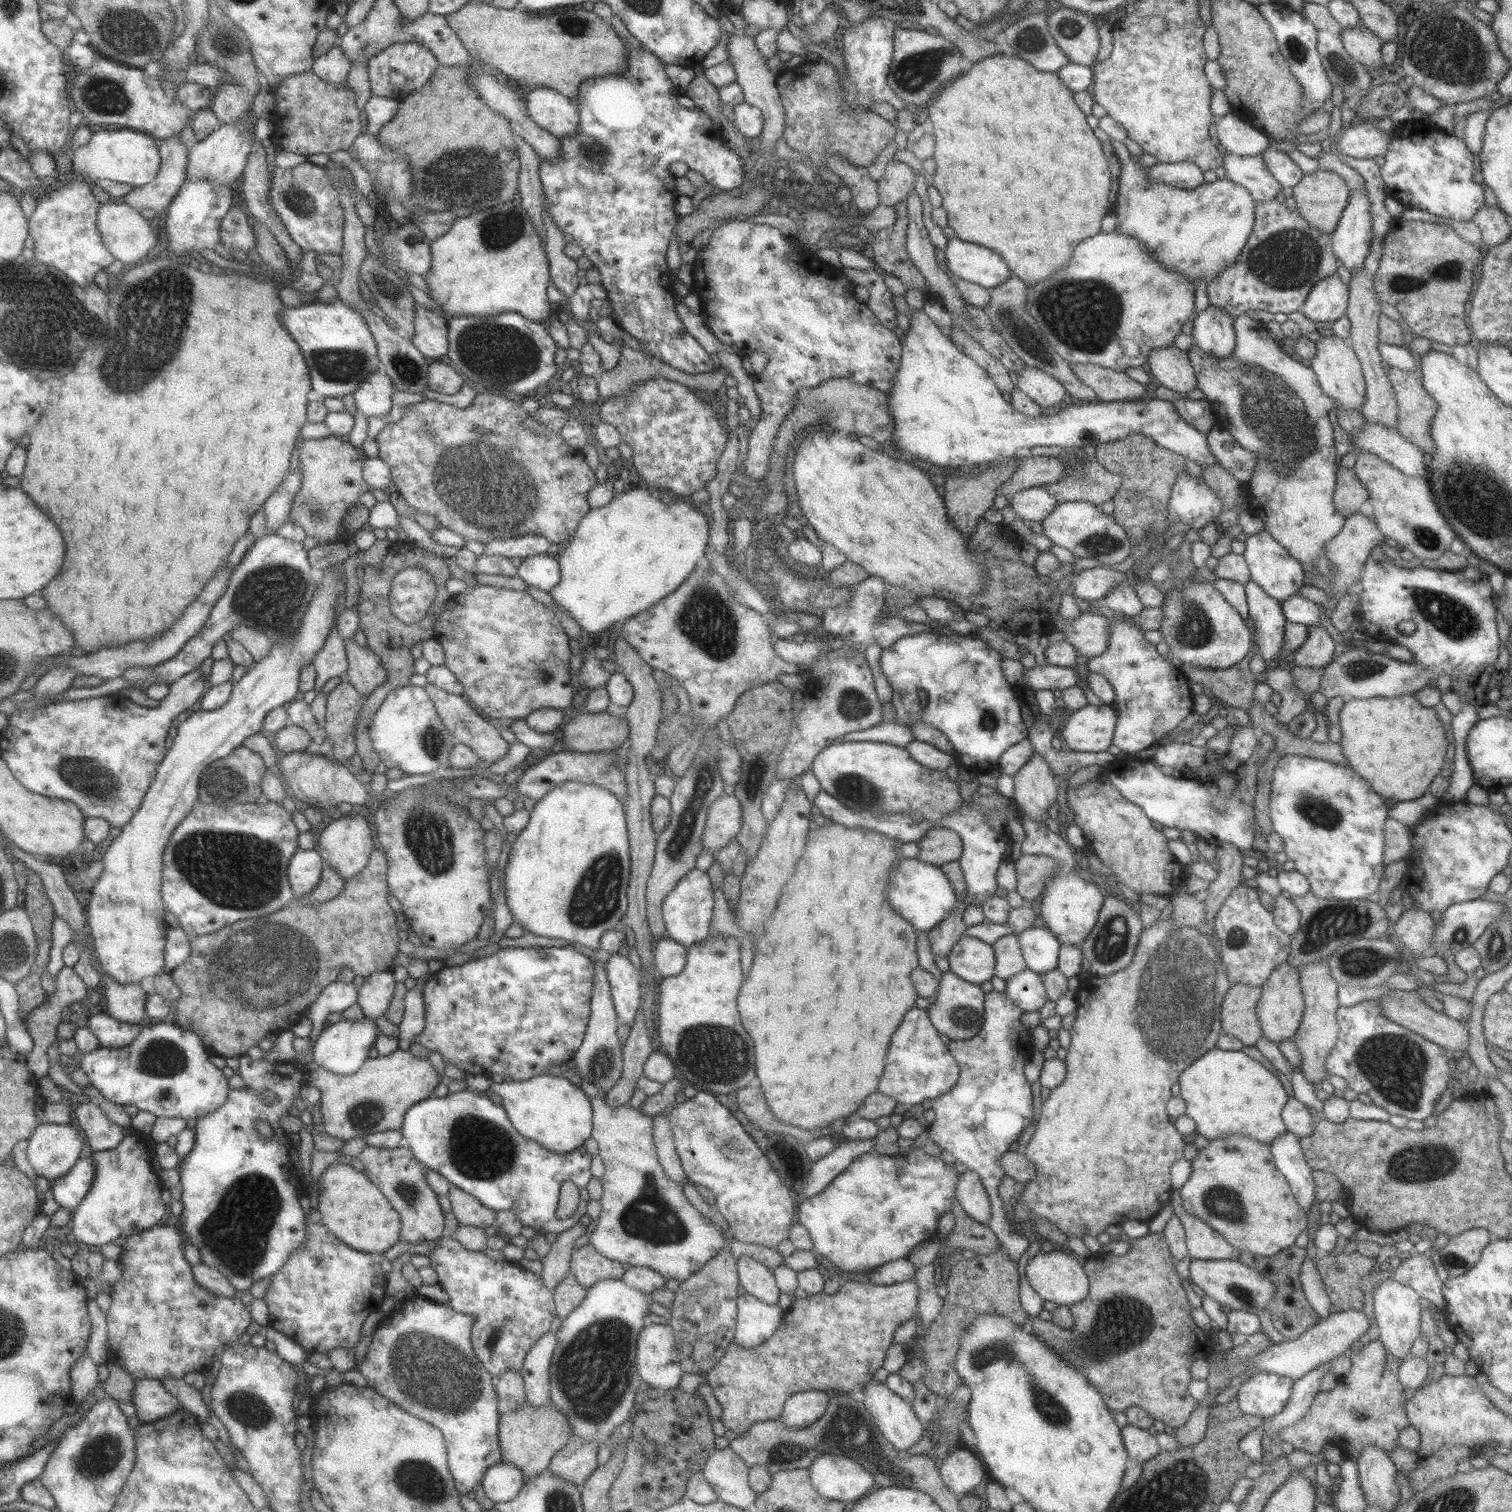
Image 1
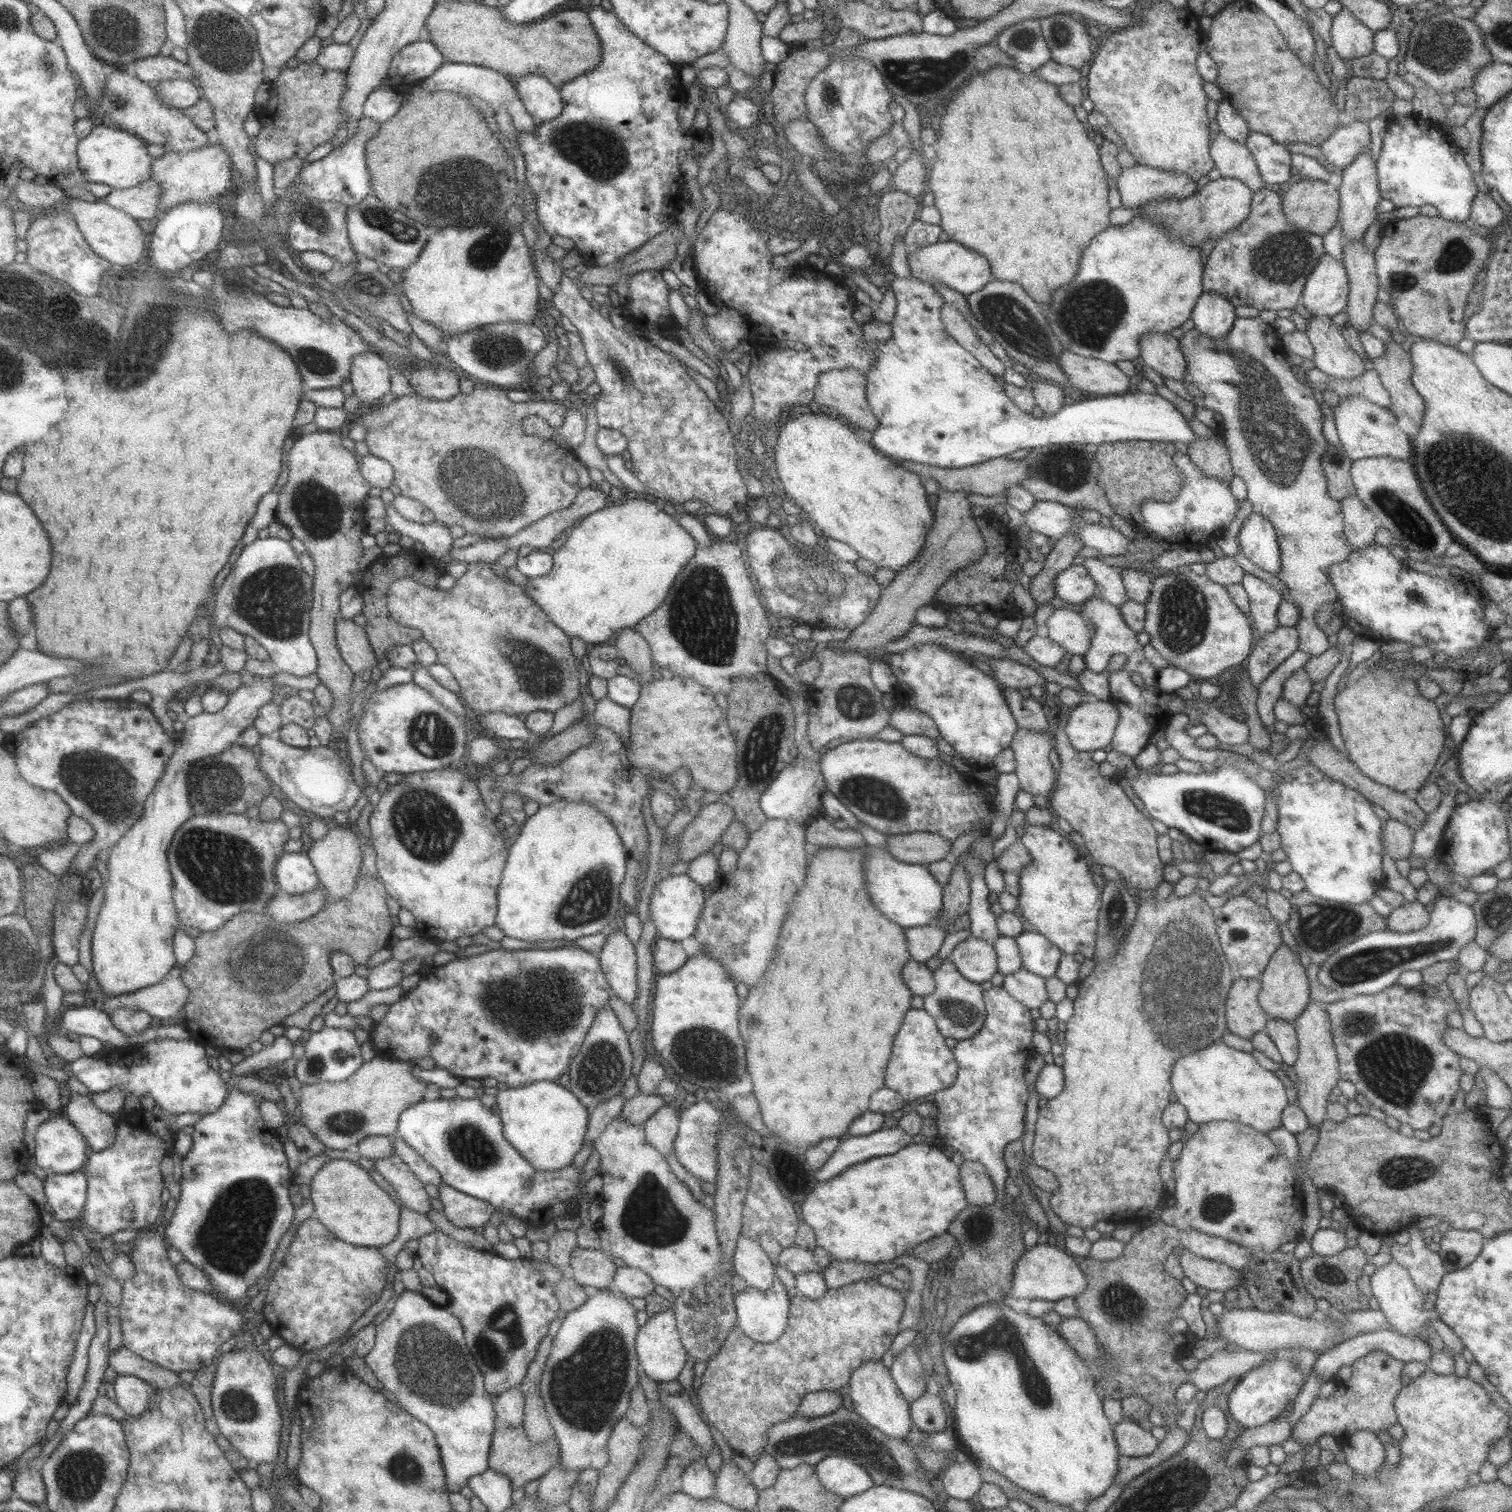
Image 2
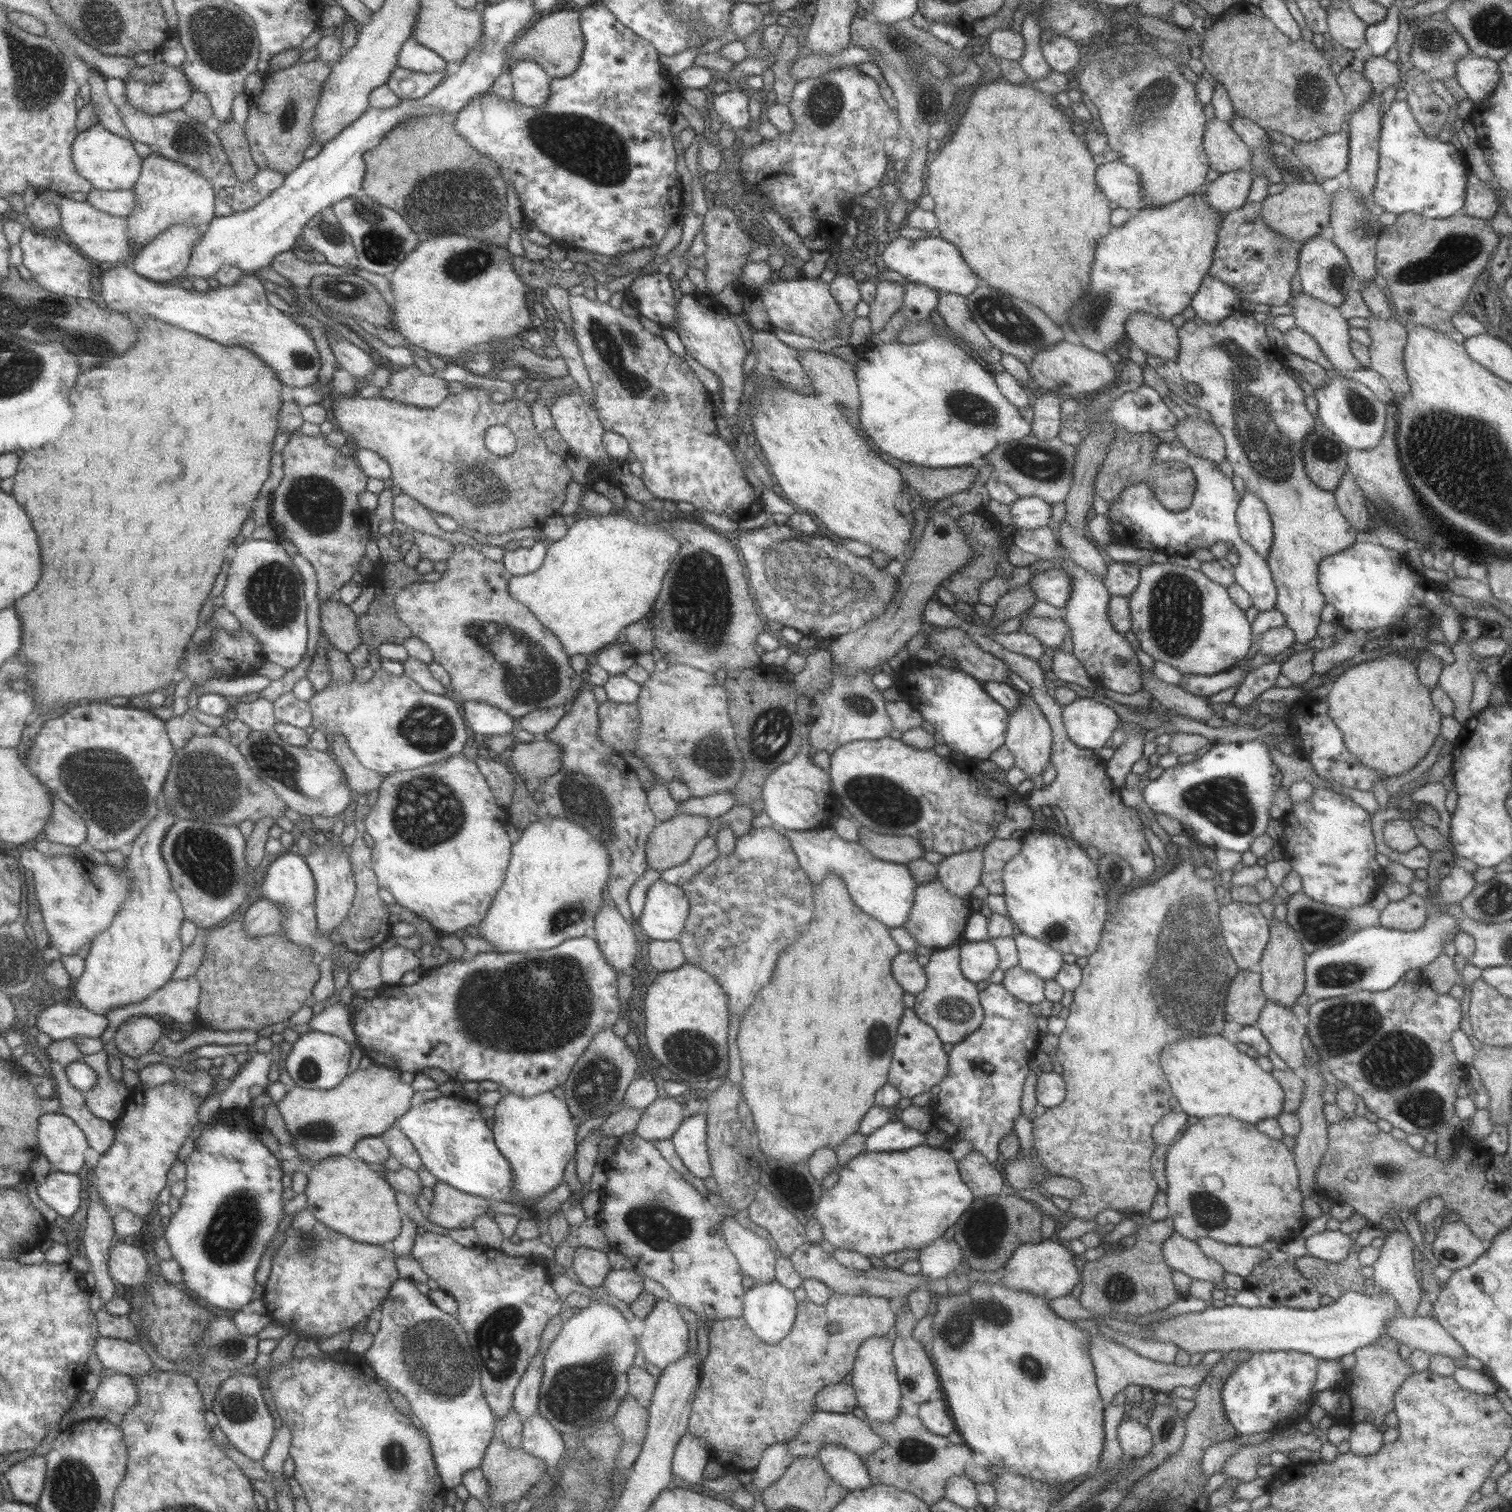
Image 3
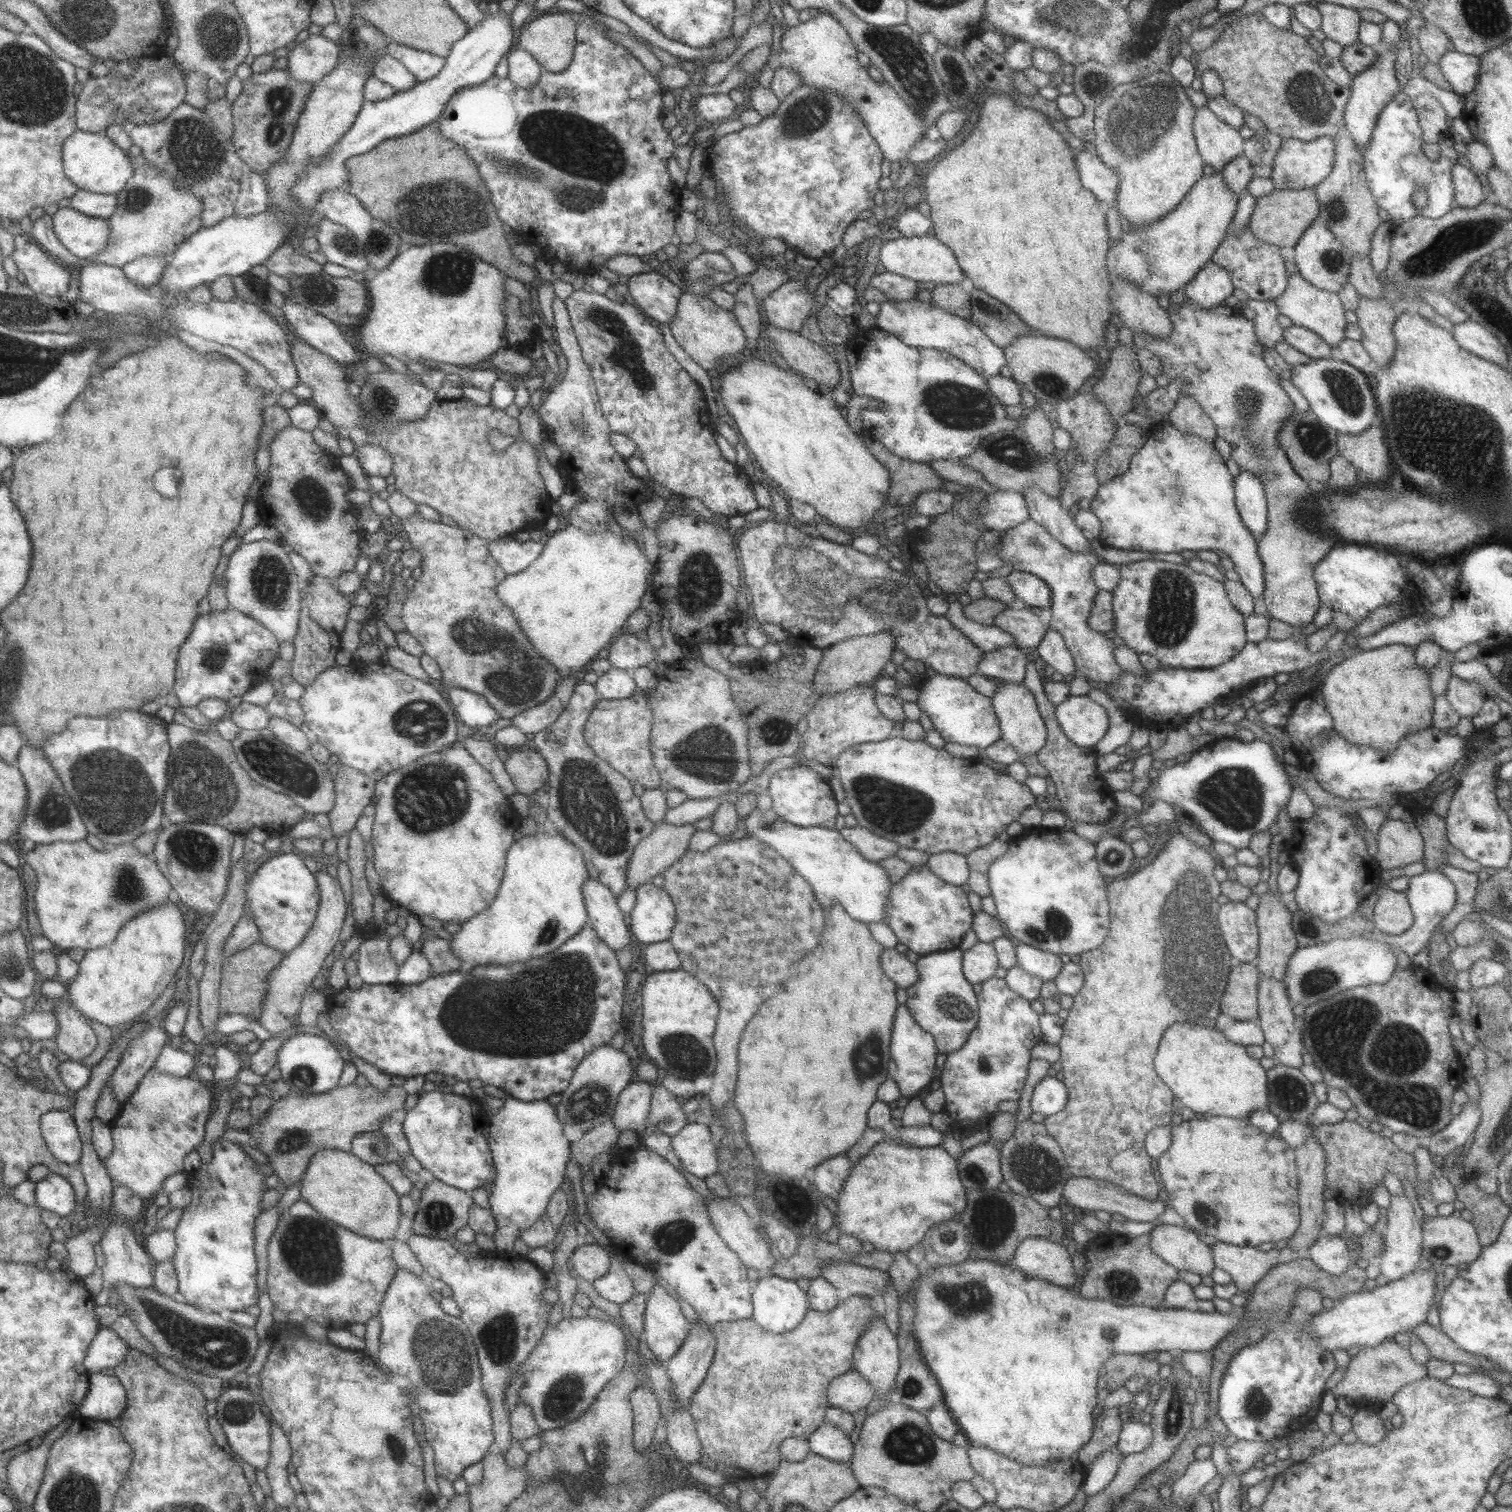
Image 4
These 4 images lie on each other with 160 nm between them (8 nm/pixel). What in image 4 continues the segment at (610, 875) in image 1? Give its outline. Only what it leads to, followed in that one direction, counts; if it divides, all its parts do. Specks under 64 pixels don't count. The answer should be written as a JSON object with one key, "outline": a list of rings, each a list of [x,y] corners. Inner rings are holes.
{"outline":[[[535,831],[534,834],[516,840],[508,849],[506,868],[496,898],[488,909],[461,924],[461,929],[449,940],[451,951],[463,962],[473,960],[475,966],[507,966],[513,962],[529,962],[533,958],[554,952],[589,922],[581,887],[588,877],[584,852],[562,834],[546,837],[544,832]]]}

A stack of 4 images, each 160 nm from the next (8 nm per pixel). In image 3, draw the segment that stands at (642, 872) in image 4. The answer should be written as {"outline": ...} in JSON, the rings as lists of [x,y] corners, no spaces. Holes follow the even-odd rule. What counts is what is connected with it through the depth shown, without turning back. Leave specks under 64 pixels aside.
{"outline":[[[676,814],[659,822],[645,845],[649,868],[662,872],[686,862],[698,842],[706,838],[709,819],[695,814]]]}

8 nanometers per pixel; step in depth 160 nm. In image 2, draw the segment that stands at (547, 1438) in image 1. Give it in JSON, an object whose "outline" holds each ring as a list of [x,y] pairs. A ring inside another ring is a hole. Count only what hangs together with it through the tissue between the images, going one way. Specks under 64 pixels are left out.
{"outline":[[[522,1424],[521,1426],[504,1426],[493,1432],[489,1468],[510,1478],[513,1490],[518,1490],[518,1488],[524,1487],[526,1482],[539,1480],[542,1476],[548,1474],[553,1466],[559,1464],[561,1455],[556,1436],[549,1438],[543,1444],[534,1444],[528,1438]]]}

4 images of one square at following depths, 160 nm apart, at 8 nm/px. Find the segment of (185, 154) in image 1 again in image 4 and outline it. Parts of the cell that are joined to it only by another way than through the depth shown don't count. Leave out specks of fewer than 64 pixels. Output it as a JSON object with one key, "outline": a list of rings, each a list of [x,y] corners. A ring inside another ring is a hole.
{"outline":[[[80,189],[77,195],[72,197],[70,207],[92,217],[110,219],[118,210],[119,195],[90,192]]]}

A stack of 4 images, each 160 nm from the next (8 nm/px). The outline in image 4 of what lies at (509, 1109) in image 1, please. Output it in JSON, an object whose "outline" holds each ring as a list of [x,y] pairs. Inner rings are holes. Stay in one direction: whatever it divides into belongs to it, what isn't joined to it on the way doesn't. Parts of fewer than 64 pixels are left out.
{"outline":[[[506,1098],[504,1106],[491,1117],[489,1128],[488,1142],[496,1169],[489,1209],[498,1228],[492,1238],[496,1250],[511,1254],[516,1238],[547,1212],[550,1197],[566,1180],[566,1163],[572,1160],[571,1142],[564,1135],[556,1108],[548,1100],[522,1102]]]}

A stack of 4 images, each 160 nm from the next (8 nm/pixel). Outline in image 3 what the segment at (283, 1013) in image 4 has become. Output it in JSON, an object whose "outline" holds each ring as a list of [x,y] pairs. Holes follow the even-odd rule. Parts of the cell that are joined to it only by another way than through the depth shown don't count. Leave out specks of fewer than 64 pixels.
{"outline":[[[319,846],[317,851],[311,852],[306,857],[306,860],[309,861],[314,878],[317,880],[318,928],[323,934],[330,935],[348,916],[357,891],[349,853],[348,850],[338,850],[333,846],[330,846],[329,851],[325,851],[324,846]]]}

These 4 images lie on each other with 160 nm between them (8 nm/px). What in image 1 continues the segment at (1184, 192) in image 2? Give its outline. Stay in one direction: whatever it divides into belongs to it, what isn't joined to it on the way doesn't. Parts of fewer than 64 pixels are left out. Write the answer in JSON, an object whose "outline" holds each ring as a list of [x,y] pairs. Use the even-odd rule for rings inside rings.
{"outline":[[[1193,162],[1157,163],[1149,167],[1147,180],[1188,190],[1205,182],[1203,173],[1202,169]]]}

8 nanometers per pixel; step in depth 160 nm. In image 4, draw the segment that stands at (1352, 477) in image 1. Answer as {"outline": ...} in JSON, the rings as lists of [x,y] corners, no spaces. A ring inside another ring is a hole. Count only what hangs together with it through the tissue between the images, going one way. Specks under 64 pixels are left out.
{"outline":[[[1297,408],[1286,417],[1277,432],[1277,443],[1286,453],[1288,460],[1304,480],[1317,480],[1326,483],[1331,476],[1330,461],[1338,453],[1337,430],[1327,427],[1312,411],[1301,411]]]}

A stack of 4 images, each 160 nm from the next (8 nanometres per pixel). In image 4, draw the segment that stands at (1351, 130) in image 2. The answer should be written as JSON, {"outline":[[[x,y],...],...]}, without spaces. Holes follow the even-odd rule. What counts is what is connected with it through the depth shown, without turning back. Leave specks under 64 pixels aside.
{"outline":[[[1319,137],[1310,142],[1286,138],[1275,154],[1269,178],[1274,183],[1275,189],[1313,188],[1330,174],[1335,153],[1336,140],[1332,137]]]}

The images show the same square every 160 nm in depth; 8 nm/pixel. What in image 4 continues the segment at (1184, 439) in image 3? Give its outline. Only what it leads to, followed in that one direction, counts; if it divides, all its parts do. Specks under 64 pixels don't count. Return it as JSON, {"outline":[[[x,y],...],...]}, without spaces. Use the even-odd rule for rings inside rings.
{"outline":[[[1180,394],[1176,406],[1168,415],[1170,422],[1178,430],[1214,443],[1217,425],[1194,397]]]}

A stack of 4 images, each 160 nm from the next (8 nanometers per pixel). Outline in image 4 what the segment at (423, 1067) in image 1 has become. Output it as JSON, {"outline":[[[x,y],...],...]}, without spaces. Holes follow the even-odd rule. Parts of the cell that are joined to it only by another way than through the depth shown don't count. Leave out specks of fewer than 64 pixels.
{"outline":[[[355,1083],[323,1094],[308,1097],[296,1094],[278,1100],[268,1117],[246,1127],[259,1144],[257,1148],[269,1156],[271,1166],[280,1179],[278,1189],[281,1192],[301,1182],[316,1152],[322,1149],[348,1152],[357,1134],[378,1131],[384,1117],[404,1110],[409,1094],[401,1086],[391,1084],[386,1091],[379,1091],[370,1084],[360,1088]]]}

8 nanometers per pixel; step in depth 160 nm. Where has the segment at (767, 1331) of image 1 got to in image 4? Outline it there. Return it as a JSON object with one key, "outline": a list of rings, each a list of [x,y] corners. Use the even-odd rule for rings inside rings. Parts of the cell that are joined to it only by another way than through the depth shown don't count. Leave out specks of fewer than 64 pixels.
{"outline":[[[764,1274],[753,1285],[753,1314],[756,1324],[774,1334],[794,1330],[809,1311],[807,1292],[795,1280]]]}

